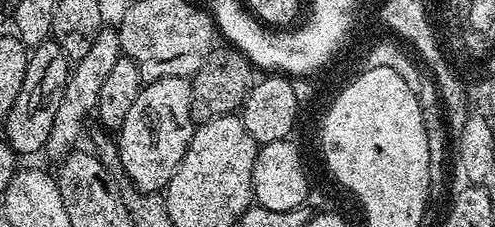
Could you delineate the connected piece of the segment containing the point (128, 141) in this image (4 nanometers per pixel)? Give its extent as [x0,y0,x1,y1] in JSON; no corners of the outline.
[118,77,194,193]

